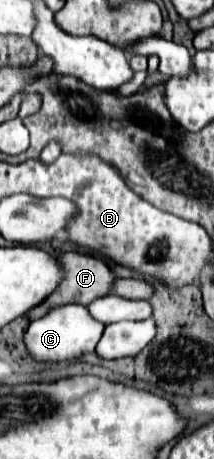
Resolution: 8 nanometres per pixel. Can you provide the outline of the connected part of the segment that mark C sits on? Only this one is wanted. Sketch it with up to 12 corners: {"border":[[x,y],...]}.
{"border":[[83,305],[29,323],[25,347],[41,363],[93,353],[105,325]]}

